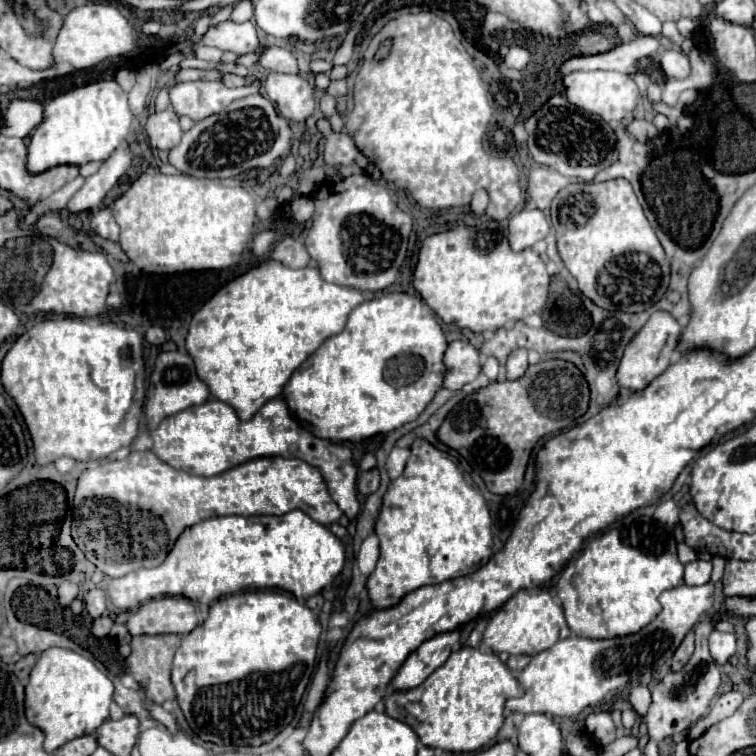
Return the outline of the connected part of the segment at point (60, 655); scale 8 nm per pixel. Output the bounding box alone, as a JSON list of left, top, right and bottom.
[25,648,113,752]

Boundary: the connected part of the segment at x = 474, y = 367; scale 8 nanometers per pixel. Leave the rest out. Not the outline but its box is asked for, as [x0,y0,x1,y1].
[443,340,481,390]

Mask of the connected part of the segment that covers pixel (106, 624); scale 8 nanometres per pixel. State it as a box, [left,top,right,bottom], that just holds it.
[93,616,113,638]

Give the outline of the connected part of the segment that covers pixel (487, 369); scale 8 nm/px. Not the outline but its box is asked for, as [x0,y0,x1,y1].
[483,356,499,382]

